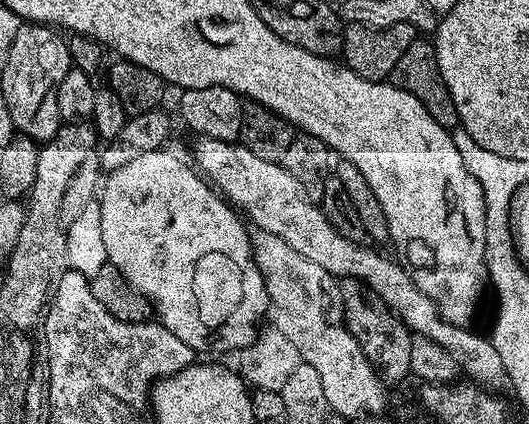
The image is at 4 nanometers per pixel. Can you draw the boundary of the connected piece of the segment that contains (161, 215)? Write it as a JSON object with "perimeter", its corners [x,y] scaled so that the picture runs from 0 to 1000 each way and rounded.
{"perimeter":[[[301,354],[287,363],[265,363],[265,373],[250,373],[250,382],[206,408],[198,417],[202,425],[200,436],[193,443],[193,465],[183,474],[189,486],[189,533],[197,550],[197,583],[204,587],[204,620],[219,627],[219,637],[227,637],[227,646],[234,646],[234,656],[259,689],[272,693],[287,710],[297,752],[312,774],[325,778],[325,788],[333,788],[333,797],[340,797],[340,807],[350,807],[374,835],[382,835],[382,830],[440,835],[480,804],[484,790],[480,762],[493,745],[497,752],[510,724],[507,684],[480,616],[480,592],[473,578],[474,550],[465,547],[463,533],[457,531],[459,512],[365,394],[361,396],[340,370],[327,368],[321,354]]]}

